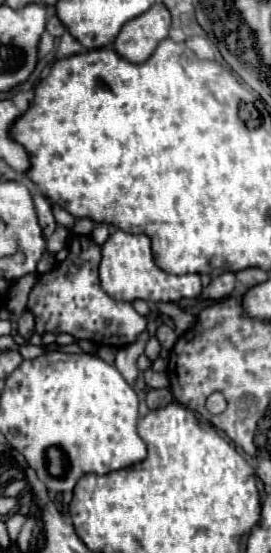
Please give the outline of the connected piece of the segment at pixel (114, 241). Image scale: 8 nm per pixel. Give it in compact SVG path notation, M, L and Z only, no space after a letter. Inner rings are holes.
M123 230L113 232L107 242L101 246L101 266L99 266L99 280L101 288L115 300L133 302L133 300L145 300L145 302L177 302L181 298L195 300L201 296L203 286L199 274L167 274L163 272L151 256L151 242L145 234L127 234Z

